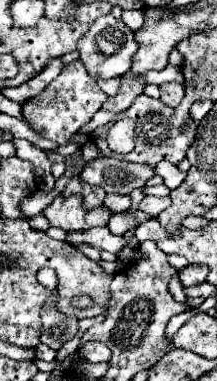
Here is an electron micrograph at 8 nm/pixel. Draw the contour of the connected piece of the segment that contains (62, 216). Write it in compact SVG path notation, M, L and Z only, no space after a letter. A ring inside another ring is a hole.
M56 196L52 204L42 212L50 226L62 228L66 232L84 232L96 226L106 226L106 208L86 210L82 206L82 196Z

